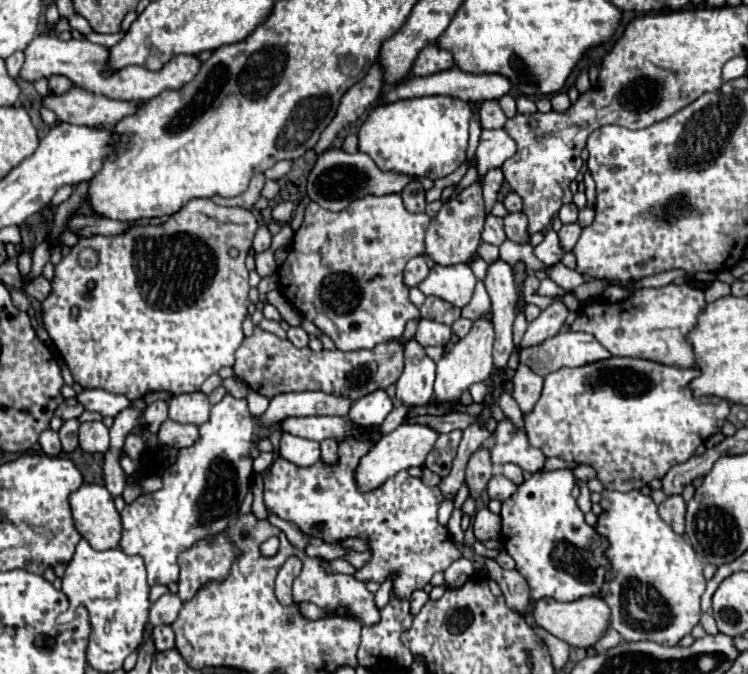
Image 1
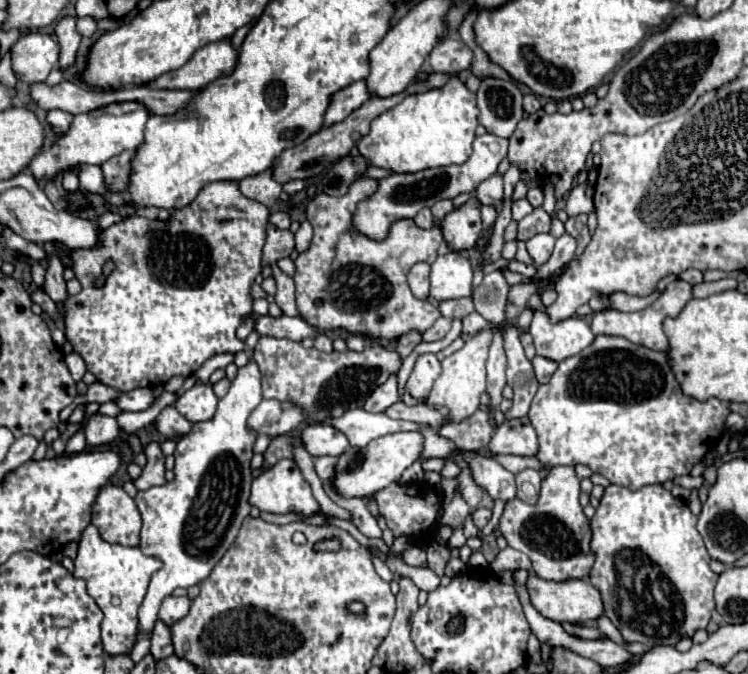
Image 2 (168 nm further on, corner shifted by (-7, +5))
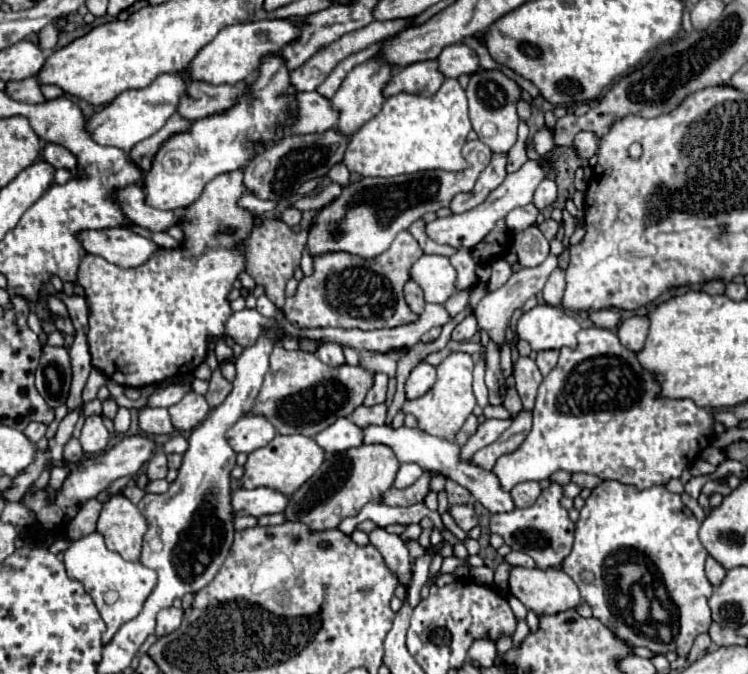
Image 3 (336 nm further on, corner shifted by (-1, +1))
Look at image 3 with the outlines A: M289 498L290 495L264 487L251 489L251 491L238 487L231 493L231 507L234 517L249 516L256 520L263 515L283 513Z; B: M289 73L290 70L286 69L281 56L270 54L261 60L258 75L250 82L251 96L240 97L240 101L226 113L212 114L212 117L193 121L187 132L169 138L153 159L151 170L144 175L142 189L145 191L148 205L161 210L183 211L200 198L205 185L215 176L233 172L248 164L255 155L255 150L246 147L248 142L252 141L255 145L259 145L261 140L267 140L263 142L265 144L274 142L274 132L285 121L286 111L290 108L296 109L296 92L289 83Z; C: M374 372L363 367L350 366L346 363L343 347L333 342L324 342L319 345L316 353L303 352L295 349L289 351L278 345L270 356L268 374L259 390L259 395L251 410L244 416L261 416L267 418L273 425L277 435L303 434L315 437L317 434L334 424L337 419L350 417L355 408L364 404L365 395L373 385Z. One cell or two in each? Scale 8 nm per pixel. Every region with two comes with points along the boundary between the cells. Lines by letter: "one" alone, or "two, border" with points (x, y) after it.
A: one
B: one
C: two, border (316, 352), (316, 355), (324, 363), (332, 367), (346, 363)

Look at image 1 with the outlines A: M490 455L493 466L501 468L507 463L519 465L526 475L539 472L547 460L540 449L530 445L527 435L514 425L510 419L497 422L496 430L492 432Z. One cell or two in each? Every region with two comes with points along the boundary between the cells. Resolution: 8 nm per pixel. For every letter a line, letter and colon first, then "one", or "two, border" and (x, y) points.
A: one

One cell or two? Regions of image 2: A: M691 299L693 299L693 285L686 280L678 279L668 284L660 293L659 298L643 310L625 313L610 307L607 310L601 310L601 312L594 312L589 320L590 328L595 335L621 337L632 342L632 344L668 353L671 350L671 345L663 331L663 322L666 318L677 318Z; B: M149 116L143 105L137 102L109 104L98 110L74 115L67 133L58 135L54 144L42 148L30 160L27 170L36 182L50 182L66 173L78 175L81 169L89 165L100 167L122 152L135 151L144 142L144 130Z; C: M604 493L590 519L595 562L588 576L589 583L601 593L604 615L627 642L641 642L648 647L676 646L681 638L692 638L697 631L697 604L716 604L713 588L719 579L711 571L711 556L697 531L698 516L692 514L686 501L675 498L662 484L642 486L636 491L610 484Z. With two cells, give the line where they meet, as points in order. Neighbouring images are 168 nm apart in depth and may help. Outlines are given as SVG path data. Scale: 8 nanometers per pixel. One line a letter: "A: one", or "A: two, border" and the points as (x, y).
A: one
B: one
C: one

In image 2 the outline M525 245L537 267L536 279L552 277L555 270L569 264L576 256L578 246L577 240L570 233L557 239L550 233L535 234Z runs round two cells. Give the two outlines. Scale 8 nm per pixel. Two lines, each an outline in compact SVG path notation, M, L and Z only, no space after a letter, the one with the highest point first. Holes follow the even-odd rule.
M550 233L535 234L525 242L526 249L536 267L542 266L551 257L556 238Z
M565 233L557 238L549 260L542 266L537 267L536 279L552 277L555 270L569 264L576 256L577 246L577 240L570 233Z

